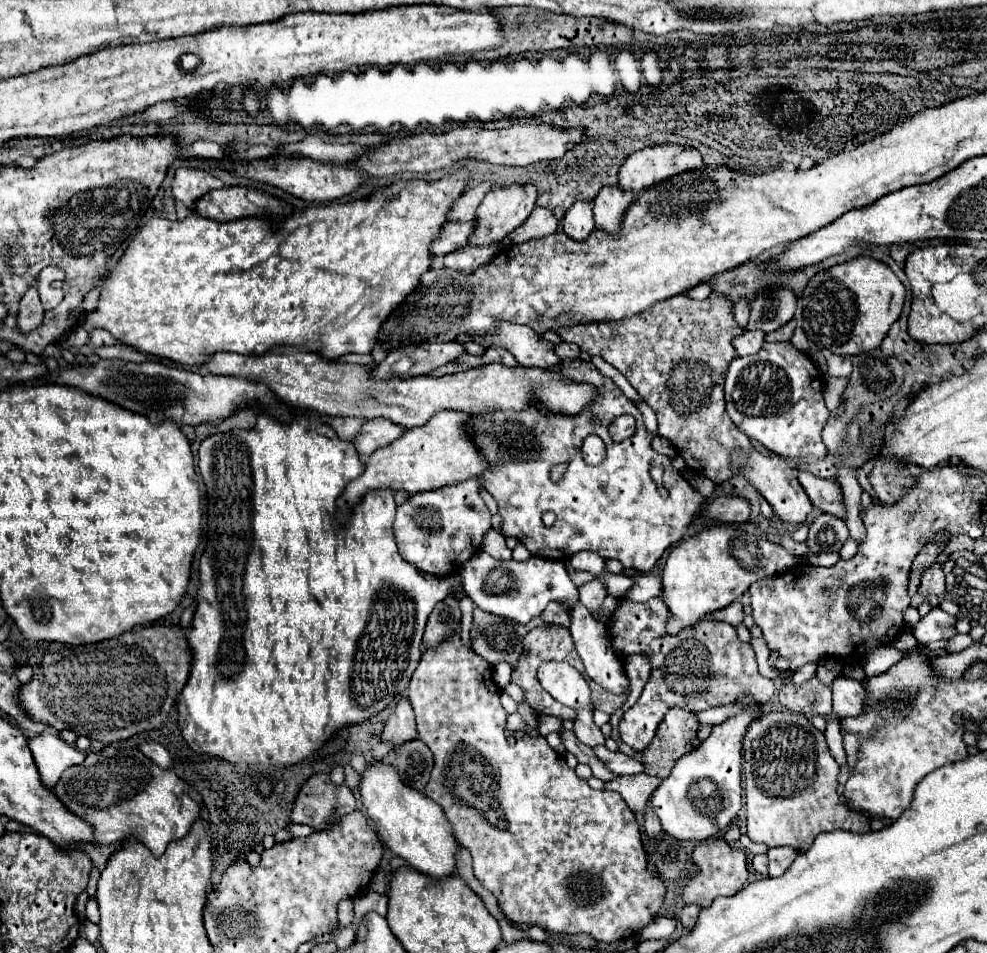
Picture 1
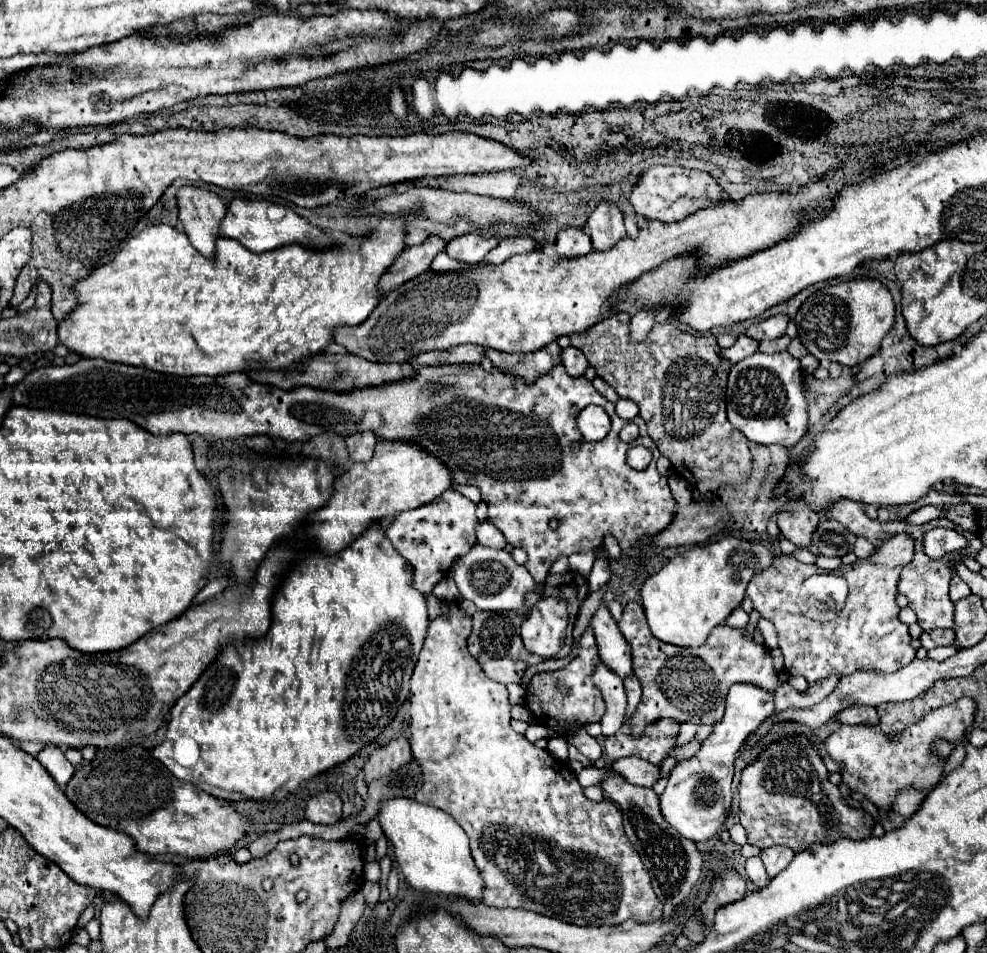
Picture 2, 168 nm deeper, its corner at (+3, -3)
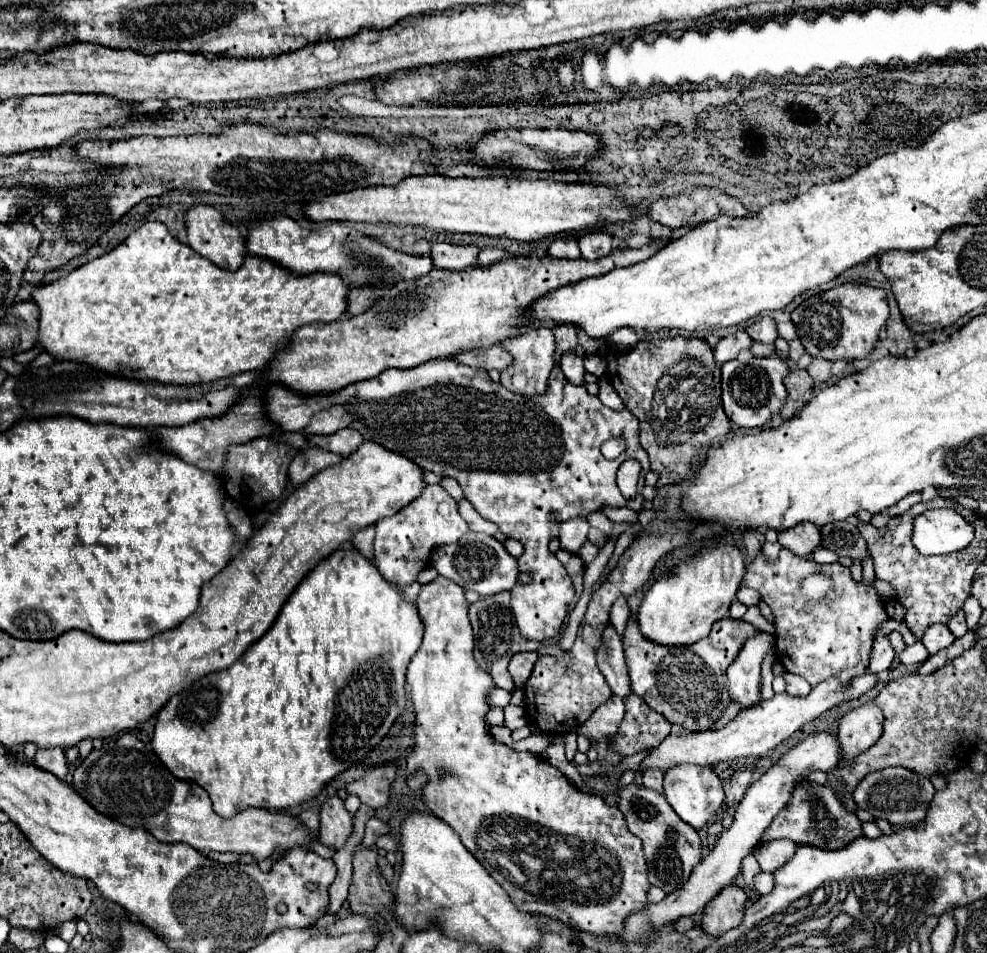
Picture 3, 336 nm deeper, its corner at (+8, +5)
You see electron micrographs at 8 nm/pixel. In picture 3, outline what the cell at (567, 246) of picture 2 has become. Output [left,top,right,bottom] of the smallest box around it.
[547,236,581,260]

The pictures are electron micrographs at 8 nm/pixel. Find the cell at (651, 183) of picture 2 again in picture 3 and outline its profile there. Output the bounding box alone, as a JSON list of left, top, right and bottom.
[651,188,749,228]

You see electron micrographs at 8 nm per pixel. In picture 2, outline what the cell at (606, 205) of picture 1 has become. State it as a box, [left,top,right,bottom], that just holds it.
[586,202,626,250]

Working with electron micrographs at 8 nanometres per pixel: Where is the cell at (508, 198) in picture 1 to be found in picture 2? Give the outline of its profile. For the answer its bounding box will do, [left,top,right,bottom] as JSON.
[446,234,500,264]

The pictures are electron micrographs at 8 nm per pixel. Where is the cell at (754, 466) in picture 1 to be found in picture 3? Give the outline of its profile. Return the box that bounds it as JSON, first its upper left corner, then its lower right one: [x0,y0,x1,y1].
[779,522,821,556]

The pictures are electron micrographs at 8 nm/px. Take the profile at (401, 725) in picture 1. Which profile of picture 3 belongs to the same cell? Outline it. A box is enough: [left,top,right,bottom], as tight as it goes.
[347,764,395,808]

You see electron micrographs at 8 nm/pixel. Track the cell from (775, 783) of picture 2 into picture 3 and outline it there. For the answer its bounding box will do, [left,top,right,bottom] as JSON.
[763,780,863,850]

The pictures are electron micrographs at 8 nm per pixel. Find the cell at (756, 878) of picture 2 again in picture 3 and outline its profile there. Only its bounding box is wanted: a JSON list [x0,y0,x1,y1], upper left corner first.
[755,872,775,894]

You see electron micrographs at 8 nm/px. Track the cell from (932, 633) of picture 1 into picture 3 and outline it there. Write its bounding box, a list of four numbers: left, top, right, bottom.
[923,624,955,654]

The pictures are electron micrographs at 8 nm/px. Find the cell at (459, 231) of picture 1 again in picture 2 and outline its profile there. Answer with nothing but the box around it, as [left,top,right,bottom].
[380,236,446,292]

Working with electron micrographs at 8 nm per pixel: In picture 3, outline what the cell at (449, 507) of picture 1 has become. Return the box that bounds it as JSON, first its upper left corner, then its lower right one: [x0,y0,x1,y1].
[375,486,469,584]

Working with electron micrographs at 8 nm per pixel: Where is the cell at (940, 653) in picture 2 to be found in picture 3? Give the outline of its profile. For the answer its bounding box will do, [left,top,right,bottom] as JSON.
[897,642,929,666]

